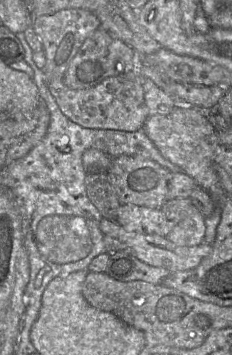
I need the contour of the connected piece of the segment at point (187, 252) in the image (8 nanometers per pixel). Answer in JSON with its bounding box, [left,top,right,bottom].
[100,217,212,272]

